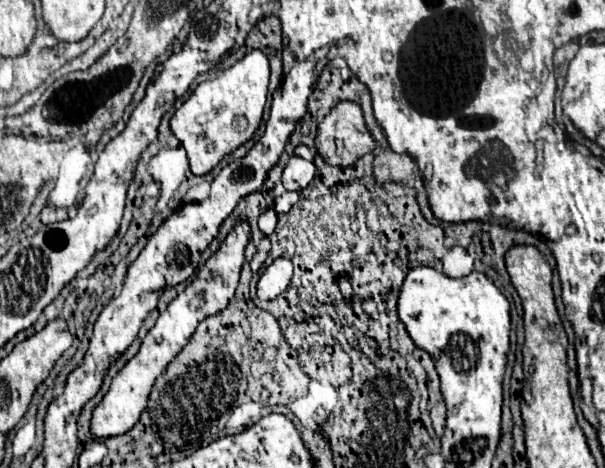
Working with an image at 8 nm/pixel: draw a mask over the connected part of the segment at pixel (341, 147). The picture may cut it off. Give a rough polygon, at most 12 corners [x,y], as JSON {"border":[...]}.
{"border":[[338,102],[318,124],[316,150],[352,166],[378,148],[360,106]]}

